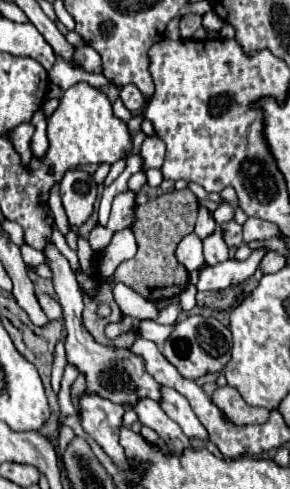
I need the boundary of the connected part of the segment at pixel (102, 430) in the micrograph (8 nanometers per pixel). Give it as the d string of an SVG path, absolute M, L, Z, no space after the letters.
M81 394L79 396L79 420L83 430L107 452L107 456L117 464L125 464L123 448L119 446L119 426L125 408L113 404L101 396Z

